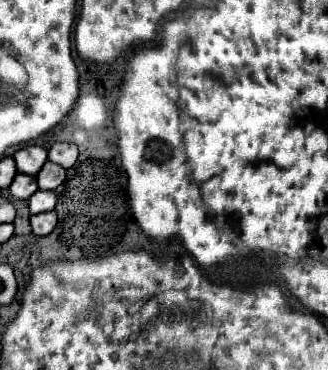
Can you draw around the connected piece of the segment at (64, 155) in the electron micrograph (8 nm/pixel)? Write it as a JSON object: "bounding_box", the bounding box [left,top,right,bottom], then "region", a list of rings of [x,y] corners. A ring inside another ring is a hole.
{"bounding_box":[49,142,79,168],"region":[[[61,142],[61,144],[53,144],[49,150],[49,160],[63,166],[63,168],[71,168],[77,162],[79,150],[75,144],[69,142]]]}

